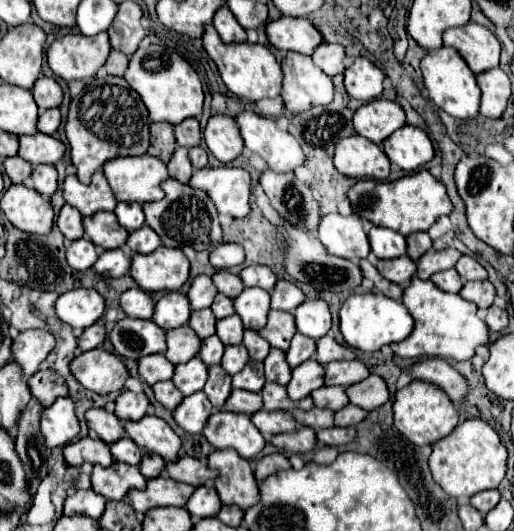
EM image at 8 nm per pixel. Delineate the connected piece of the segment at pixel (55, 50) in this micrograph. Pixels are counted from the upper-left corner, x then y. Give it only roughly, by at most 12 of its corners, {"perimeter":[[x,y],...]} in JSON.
{"perimeter":[[107,33],[65,35],[47,61],[65,81],[95,77],[111,51]]}

